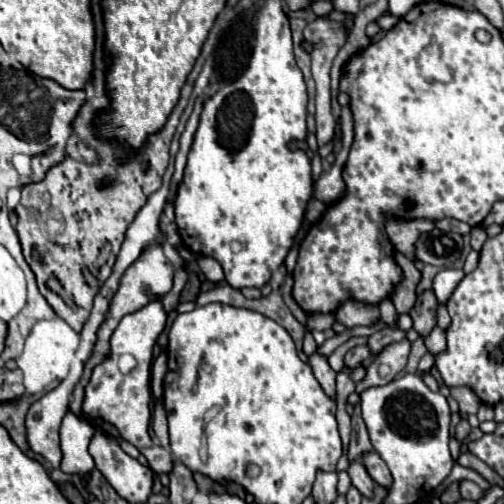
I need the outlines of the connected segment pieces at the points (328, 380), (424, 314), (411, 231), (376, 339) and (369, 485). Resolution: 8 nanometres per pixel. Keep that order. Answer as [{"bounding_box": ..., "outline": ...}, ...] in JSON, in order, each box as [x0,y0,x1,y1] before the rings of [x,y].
[{"bounding_box":[309,354,335,400],"outline":[[[313,354],[309,356],[309,364],[313,368],[313,374],[315,378],[319,380],[321,388],[325,390],[325,394],[335,400],[335,372],[331,370],[331,366],[327,364],[327,358],[319,356],[319,354]]]},{"bounding_box":[409,290,437,338],"outline":[[[433,290],[423,292],[409,314],[413,318],[413,328],[423,338],[429,336],[429,332],[437,326],[437,298],[435,298]]]},{"bounding_box":[387,220,435,260],"outline":[[[389,220],[387,222],[387,234],[389,234],[395,250],[411,260],[417,260],[415,258],[415,238],[419,238],[419,234],[431,232],[433,228],[435,226],[429,220],[409,220],[409,222]]]},{"bounding_box":[367,328,405,356],"outline":[[[383,328],[375,334],[371,334],[367,338],[367,348],[371,352],[371,356],[377,356],[381,352],[381,348],[385,348],[387,344],[391,342],[399,342],[405,338],[405,332],[403,330],[393,330],[393,328]]]},{"bounding_box":[347,460,375,498],"outline":[[[355,460],[355,462],[351,462],[351,466],[349,466],[347,472],[349,472],[349,476],[351,476],[353,486],[361,492],[361,496],[371,498],[373,488],[375,488],[375,482],[373,482],[373,478],[367,474],[365,466],[363,466],[359,460]]]}]

